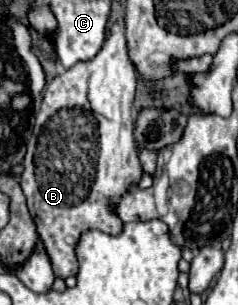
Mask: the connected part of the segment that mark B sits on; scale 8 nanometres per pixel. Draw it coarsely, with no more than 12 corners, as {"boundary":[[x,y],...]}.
{"boundary":[[125,22],[45,90],[19,182],[57,278],[143,174]]}

